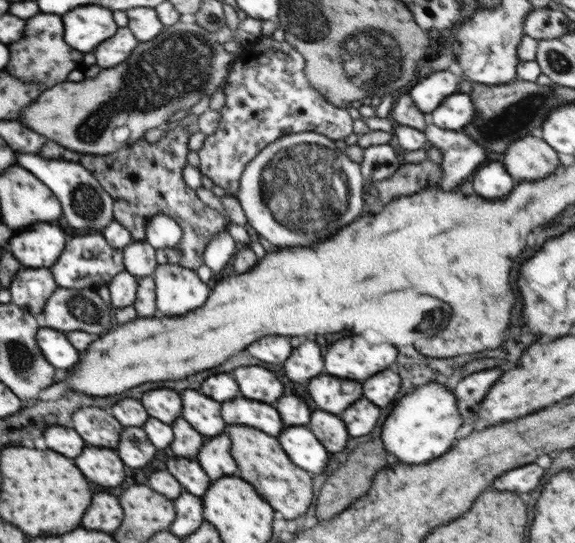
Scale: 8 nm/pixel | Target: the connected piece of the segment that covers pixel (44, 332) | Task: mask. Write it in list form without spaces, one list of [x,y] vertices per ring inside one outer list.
[[[40,327],[37,332],[37,344],[42,354],[54,368],[70,368],[76,364],[78,350],[76,350],[65,333],[59,330]]]

